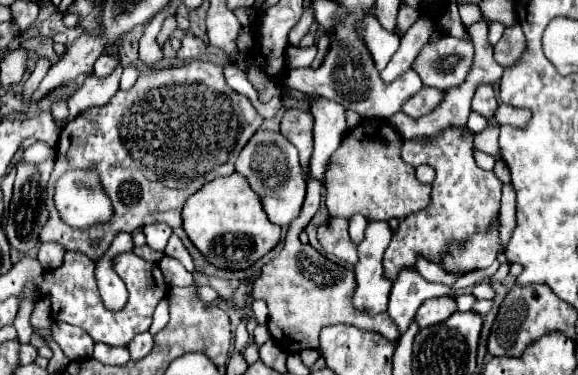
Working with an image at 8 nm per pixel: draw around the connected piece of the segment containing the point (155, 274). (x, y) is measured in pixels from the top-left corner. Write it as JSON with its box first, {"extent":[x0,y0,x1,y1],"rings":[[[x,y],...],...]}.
{"extent":[25,250,169,346],"rings":[[[67,250],[63,264],[57,270],[45,272],[33,286],[31,284],[25,286],[25,294],[31,296],[33,300],[37,300],[37,296],[47,296],[51,300],[51,316],[55,320],[83,328],[95,342],[105,342],[111,346],[127,346],[135,334],[149,330],[153,310],[169,294],[169,284],[157,264],[145,262],[133,252],[119,254],[115,258],[115,272],[125,282],[129,300],[119,312],[113,312],[105,308],[99,296],[93,268],[95,264],[91,262],[91,258],[83,256],[83,252]]]}

